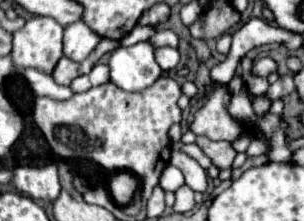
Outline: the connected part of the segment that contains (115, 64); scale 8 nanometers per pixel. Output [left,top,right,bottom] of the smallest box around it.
[110,42,160,88]

